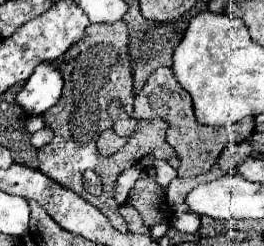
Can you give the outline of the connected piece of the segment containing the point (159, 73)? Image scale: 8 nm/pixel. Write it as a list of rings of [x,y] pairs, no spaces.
[[[161,67],[161,69],[155,69],[145,87],[137,93],[135,97],[135,113],[133,113],[135,119],[165,119],[169,123],[169,131],[167,131],[167,143],[177,149],[179,157],[181,157],[181,167],[177,169],[179,177],[193,177],[193,175],[201,175],[201,173],[207,173],[215,159],[221,155],[221,151],[231,145],[231,143],[237,143],[243,139],[241,133],[237,133],[235,127],[227,127],[227,133],[217,133],[213,127],[201,127],[199,121],[195,119],[195,113],[193,113],[193,101],[189,97],[189,93],[179,85],[179,81],[175,79],[175,73],[173,69],[169,67]]]

